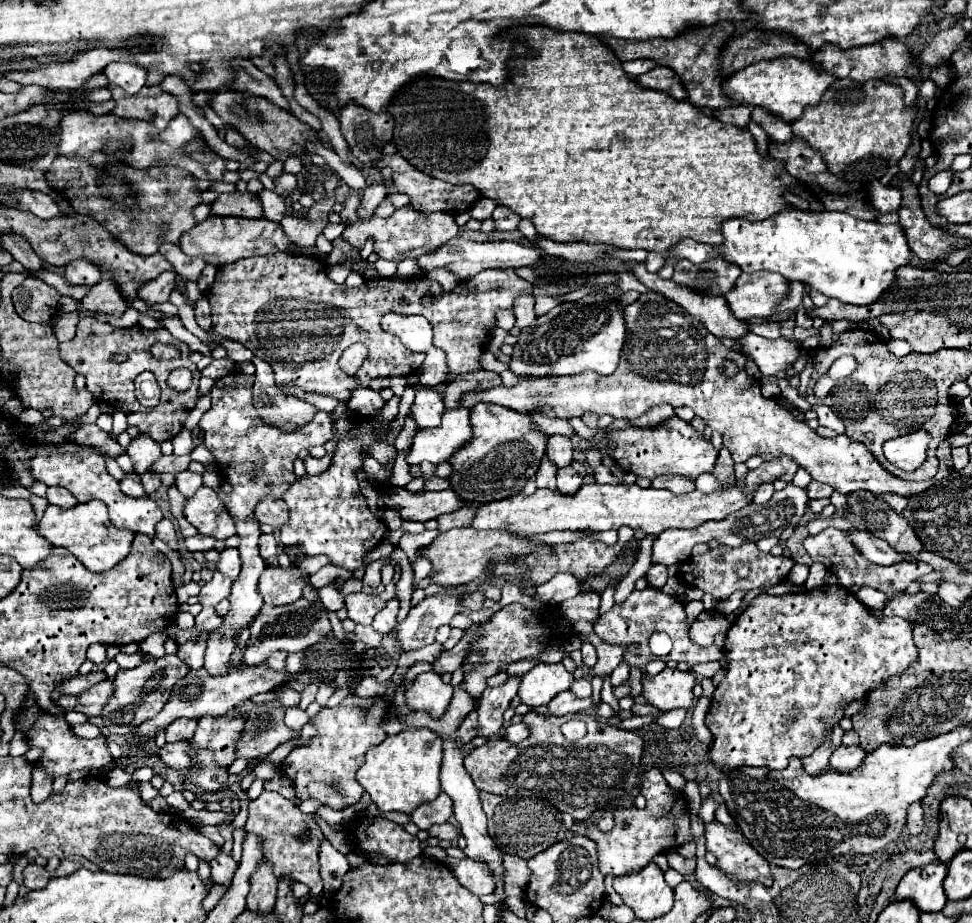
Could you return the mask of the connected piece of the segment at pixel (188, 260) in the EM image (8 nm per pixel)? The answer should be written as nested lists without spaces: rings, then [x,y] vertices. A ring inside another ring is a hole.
[[[163,243],[159,247],[159,253],[173,265],[175,273],[179,273],[183,279],[187,281],[197,281],[203,267],[205,267],[205,261],[203,259],[193,259],[193,257],[187,257],[179,245],[173,245],[173,243]]]

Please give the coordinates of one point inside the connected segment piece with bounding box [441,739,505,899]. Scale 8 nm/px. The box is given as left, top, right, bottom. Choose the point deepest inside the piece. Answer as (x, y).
(455, 781)

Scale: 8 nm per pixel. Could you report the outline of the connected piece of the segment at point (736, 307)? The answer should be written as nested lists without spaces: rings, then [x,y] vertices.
[[[741,273],[735,287],[723,297],[739,321],[749,321],[769,317],[787,291],[789,285],[779,273]]]

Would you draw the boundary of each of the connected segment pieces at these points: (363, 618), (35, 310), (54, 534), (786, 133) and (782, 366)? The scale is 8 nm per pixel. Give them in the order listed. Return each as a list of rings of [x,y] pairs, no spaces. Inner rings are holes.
[[[389,583],[379,595],[369,595],[363,591],[347,595],[345,607],[349,611],[349,619],[359,625],[371,625],[373,617],[385,607],[385,603],[396,596],[395,590],[395,584]]]
[[[27,277],[13,291],[13,305],[19,317],[33,323],[49,325],[57,315],[59,293],[37,277]]]
[[[89,501],[89,503],[79,503],[71,509],[61,509],[55,505],[49,505],[45,509],[45,515],[41,523],[37,525],[39,535],[43,535],[51,545],[55,547],[65,547],[69,553],[73,553],[79,561],[85,563],[89,571],[109,571],[115,567],[121,559],[127,557],[135,533],[129,529],[117,529],[111,525],[107,517],[107,509],[101,501]]]
[[[753,109],[753,121],[759,123],[769,135],[769,139],[775,143],[783,143],[793,137],[791,125],[787,121],[783,123],[779,117],[773,117],[771,113],[765,113],[765,109]]]
[[[747,333],[741,337],[739,351],[751,359],[761,375],[775,375],[777,371],[787,371],[797,357],[801,357],[801,349],[795,341],[785,341],[783,337],[779,339],[765,339],[755,333]]]

